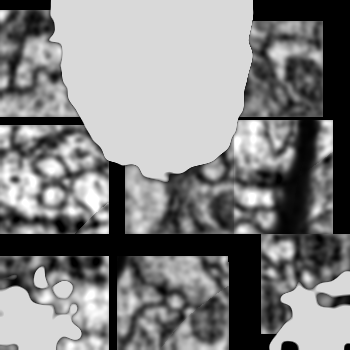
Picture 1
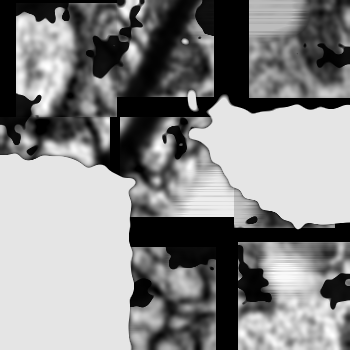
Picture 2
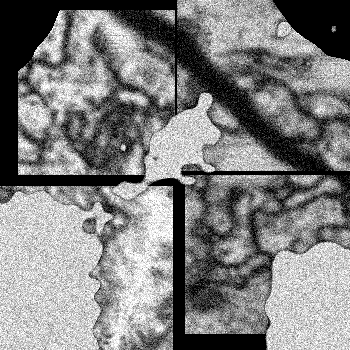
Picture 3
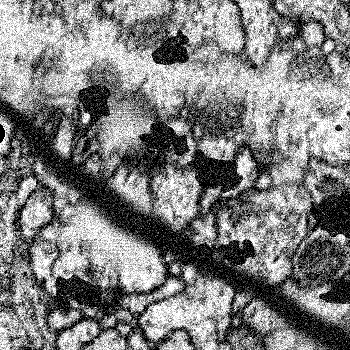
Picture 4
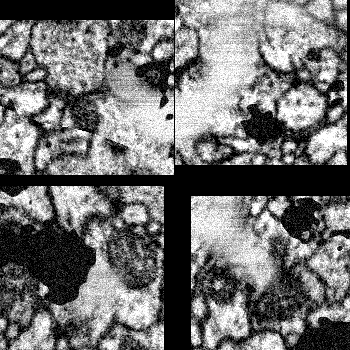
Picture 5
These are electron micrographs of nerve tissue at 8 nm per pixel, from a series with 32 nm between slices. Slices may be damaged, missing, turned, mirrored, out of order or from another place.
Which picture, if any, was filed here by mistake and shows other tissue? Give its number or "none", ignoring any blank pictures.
none

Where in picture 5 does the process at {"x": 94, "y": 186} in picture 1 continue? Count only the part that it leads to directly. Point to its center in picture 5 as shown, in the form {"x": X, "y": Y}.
{"x": 303, "y": 108}

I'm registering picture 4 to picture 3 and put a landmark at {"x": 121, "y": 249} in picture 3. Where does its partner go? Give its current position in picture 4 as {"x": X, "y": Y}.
{"x": 280, "y": 199}

